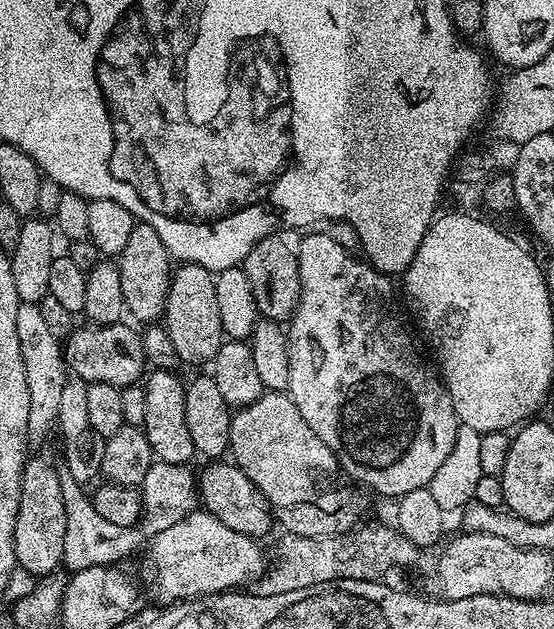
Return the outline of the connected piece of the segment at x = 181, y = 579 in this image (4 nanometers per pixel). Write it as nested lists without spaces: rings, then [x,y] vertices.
[[[195,509],[190,514],[185,515],[180,521],[176,521],[176,525],[172,525],[168,529],[164,529],[164,533],[156,533],[156,537],[150,540],[148,550],[150,550],[150,567],[154,570],[154,595],[159,599],[159,604],[169,605],[179,601],[194,601],[199,597],[213,597],[231,589],[238,589],[241,583],[249,584],[251,581],[257,580],[263,574],[264,562],[262,563],[262,547],[257,538],[245,535],[244,533],[236,533],[236,529],[228,529],[228,525],[224,525],[224,521],[216,521],[216,517],[209,515],[204,509]]]

